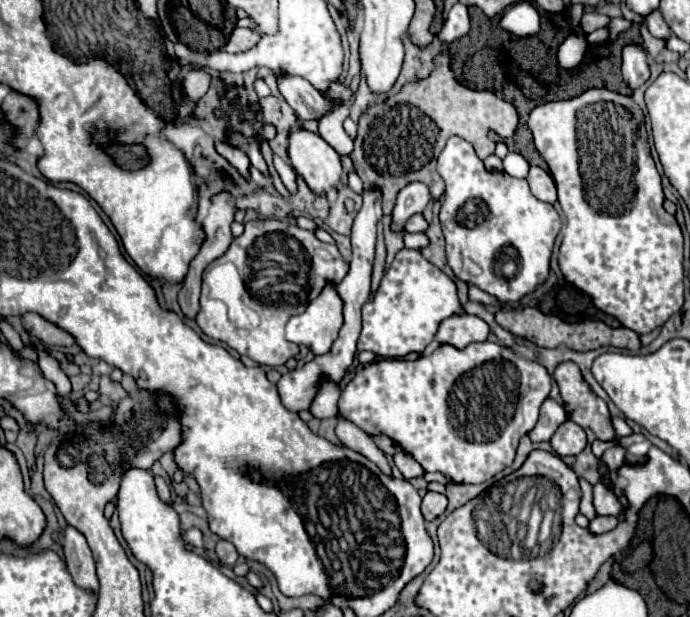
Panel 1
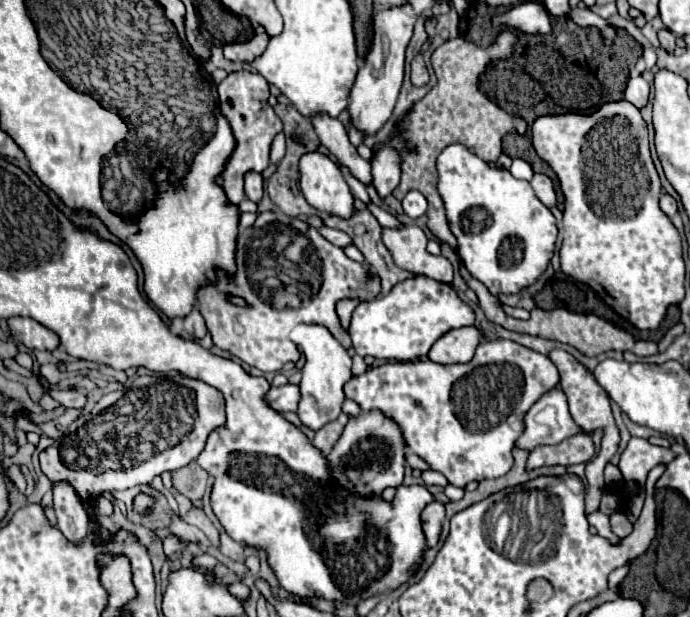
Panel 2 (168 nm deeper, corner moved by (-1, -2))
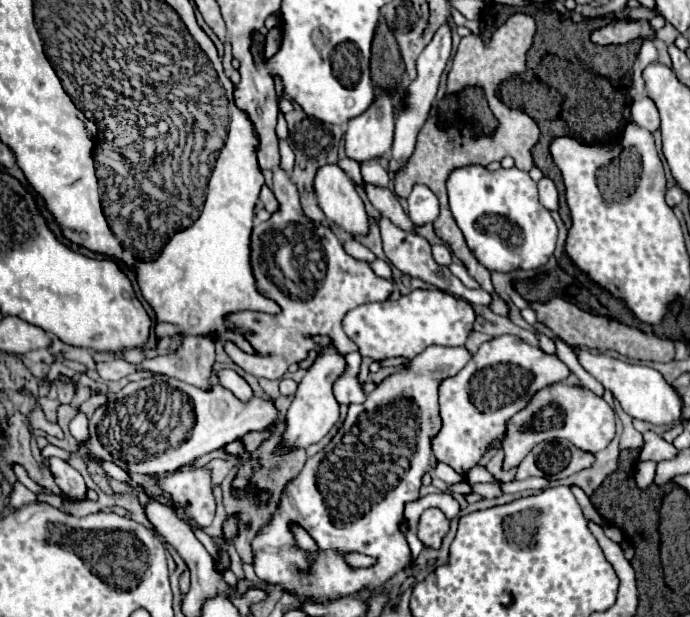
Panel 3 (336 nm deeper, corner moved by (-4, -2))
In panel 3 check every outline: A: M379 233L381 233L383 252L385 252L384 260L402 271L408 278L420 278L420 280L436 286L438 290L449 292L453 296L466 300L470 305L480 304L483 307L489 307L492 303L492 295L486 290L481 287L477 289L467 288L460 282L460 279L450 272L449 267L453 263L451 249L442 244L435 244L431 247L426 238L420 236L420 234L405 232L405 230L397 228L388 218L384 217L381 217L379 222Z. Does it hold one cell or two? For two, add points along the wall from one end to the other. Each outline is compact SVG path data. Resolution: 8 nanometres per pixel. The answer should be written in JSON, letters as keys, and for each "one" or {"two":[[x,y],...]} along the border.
{"A":{"two":[[431,247],[431,257],[439,265],[448,267]]}}

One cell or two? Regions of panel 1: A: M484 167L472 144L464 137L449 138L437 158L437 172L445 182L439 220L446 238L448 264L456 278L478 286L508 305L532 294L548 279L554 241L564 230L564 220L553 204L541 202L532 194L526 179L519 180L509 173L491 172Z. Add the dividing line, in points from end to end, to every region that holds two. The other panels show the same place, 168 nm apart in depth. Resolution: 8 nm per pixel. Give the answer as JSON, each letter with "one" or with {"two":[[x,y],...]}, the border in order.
{"A":"one"}

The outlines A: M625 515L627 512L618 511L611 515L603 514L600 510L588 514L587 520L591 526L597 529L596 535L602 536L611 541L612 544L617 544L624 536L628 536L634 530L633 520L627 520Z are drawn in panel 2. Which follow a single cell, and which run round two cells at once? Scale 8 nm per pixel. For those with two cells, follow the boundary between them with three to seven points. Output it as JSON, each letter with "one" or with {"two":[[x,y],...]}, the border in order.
{"A":{"two":[[610,515],[610,529],[620,538]]}}

